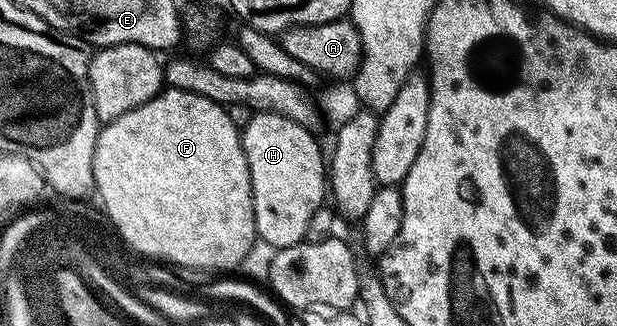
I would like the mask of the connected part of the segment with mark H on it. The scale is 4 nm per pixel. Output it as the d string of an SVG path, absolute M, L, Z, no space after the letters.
M257 113L252 116L251 122L242 126L241 136L243 138L243 150L247 156L249 163L249 175L251 176L251 190L253 191L253 207L255 208L255 232L258 240L263 241L267 245L271 245L272 250L284 249L290 245L298 245L300 241L304 240L307 236L307 228L309 227L309 219L313 219L313 215L319 209L324 208L326 198L329 193L329 169L325 164L325 153L319 150L319 145L316 134L310 133L305 127L301 127L297 123L293 123L293 119L285 119L280 113Z

